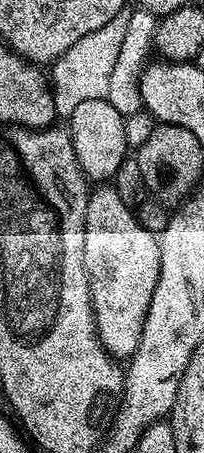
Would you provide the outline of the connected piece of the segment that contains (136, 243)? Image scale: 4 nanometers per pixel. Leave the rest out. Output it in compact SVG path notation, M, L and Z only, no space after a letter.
M112 186L93 187L88 197L88 213L84 223L84 265L88 275L92 309L100 341L104 343L109 356L130 358L140 341L142 326L146 322L146 314L150 306L150 298L154 294L154 286L158 286L160 241L157 233L143 228L139 218L128 209L127 202L114 189L108 187Z

